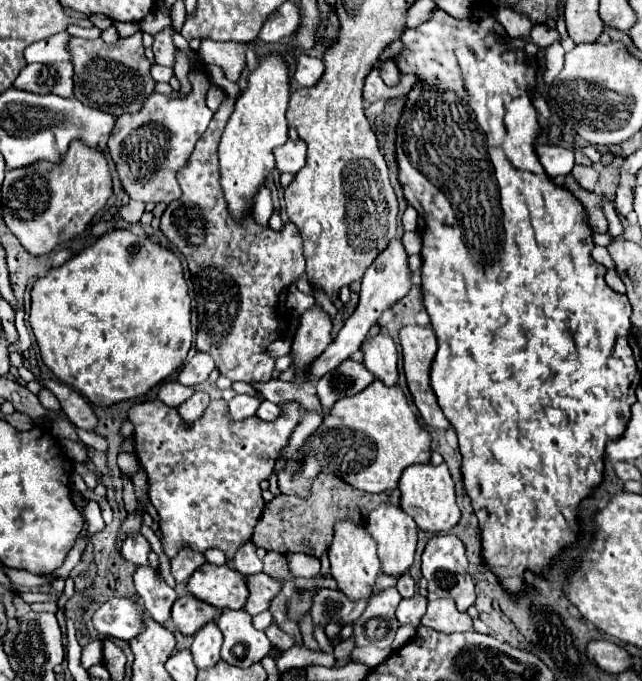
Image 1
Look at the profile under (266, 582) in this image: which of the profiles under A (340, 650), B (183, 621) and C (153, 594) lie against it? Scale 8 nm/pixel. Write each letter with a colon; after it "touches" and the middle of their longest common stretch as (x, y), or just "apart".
A: apart
B: apart
C: apart

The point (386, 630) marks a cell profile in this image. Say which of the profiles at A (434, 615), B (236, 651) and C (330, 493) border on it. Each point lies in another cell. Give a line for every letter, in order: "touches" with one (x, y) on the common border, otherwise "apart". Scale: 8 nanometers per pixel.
A: apart
B: apart
C: apart

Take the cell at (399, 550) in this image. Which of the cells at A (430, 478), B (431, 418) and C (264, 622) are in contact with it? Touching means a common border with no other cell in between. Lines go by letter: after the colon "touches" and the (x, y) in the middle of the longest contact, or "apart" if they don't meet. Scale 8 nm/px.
A: touches (409, 516)
B: apart
C: apart

